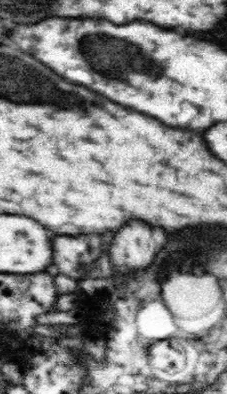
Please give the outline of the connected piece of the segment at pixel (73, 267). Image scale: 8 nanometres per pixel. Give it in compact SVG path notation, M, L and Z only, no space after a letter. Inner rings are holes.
M99 234L81 236L53 236L53 262L60 273L77 282L87 280L84 274L90 271L101 254Z

